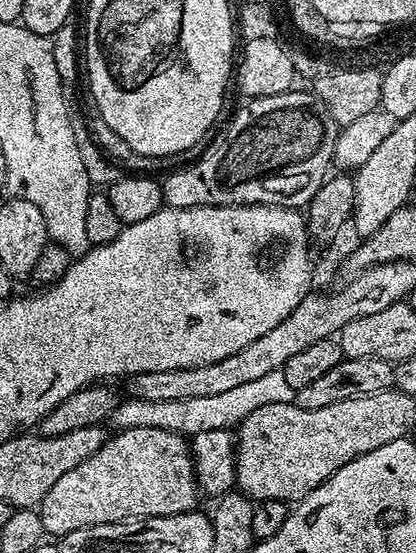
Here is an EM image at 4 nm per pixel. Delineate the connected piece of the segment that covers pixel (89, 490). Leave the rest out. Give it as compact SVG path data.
M127 429L126 431L117 431L114 436L114 439L113 436L106 438L100 449L91 453L91 457L87 457L87 461L83 461L83 465L75 465L75 469L71 469L71 473L63 473L63 477L59 477L59 481L55 481L55 485L51 485L51 489L47 489L47 497L43 497L43 501L39 505L46 536L60 537L75 529L87 529L91 525L99 525L100 523L124 523L126 519L150 519L164 515L178 515L184 511L194 510L198 506L199 488L195 482L191 443L186 436L176 435L174 431L167 429Z

